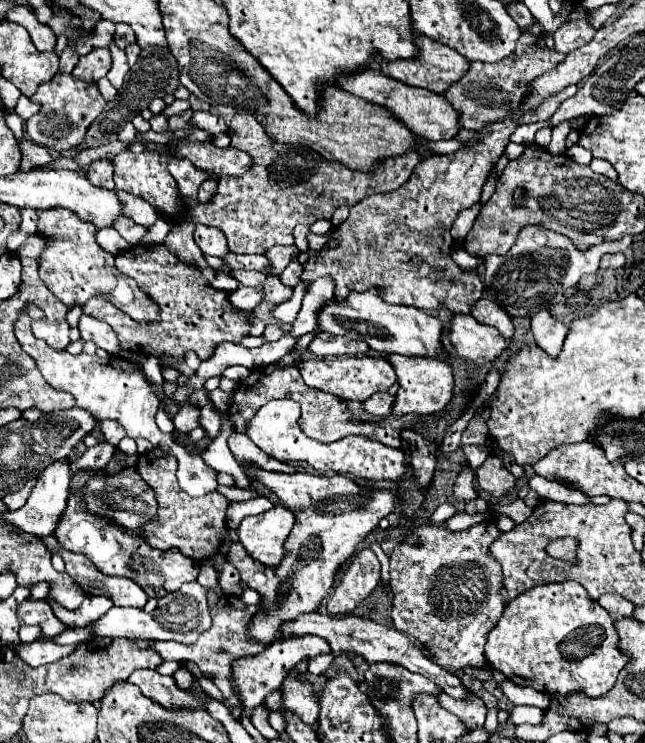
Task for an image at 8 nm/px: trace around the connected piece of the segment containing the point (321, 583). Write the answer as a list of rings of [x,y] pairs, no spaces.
[[[247,467],[247,473],[251,481],[267,485],[283,501],[283,505],[295,513],[295,525],[285,543],[285,559],[281,561],[279,567],[265,567],[259,561],[249,561],[249,555],[241,555],[239,543],[231,543],[229,553],[227,553],[227,561],[241,573],[243,583],[247,583],[251,589],[255,589],[261,595],[259,613],[249,623],[249,635],[269,645],[275,639],[281,639],[279,627],[283,621],[291,621],[297,615],[311,613],[319,607],[319,603],[323,601],[323,597],[327,597],[331,589],[339,567],[355,553],[357,545],[365,541],[365,537],[379,525],[379,521],[395,511],[395,499],[399,499],[401,495],[395,495],[393,491],[387,491],[387,489],[363,487],[355,483],[353,479],[341,477],[341,475],[311,475],[311,473],[285,475],[285,473],[261,471],[257,467]]]

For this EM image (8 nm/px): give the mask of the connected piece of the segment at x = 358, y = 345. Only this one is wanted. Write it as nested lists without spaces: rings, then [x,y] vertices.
[[[321,333],[313,339],[309,345],[309,351],[317,357],[339,357],[339,355],[365,355],[369,351],[369,345],[365,341],[357,341],[351,337],[339,337],[339,335],[329,335]]]

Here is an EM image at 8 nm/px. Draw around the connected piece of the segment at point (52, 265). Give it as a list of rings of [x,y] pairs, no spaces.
[[[49,209],[39,211],[39,235],[47,239],[47,247],[43,251],[39,275],[49,287],[49,291],[67,307],[79,305],[83,307],[85,301],[97,295],[109,295],[111,303],[121,309],[123,313],[131,315],[139,323],[157,323],[159,321],[159,307],[153,299],[147,297],[139,289],[139,285],[129,279],[127,275],[115,269],[115,257],[107,253],[95,239],[97,227],[73,217],[67,209]]]

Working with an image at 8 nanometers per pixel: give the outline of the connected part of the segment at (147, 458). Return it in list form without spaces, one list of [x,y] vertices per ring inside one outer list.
[[[153,449],[149,453],[139,455],[135,469],[141,475],[141,479],[155,491],[159,511],[153,517],[153,521],[147,521],[141,529],[133,529],[129,533],[143,537],[151,547],[161,551],[177,547],[185,557],[193,559],[195,563],[211,559],[221,549],[221,535],[227,531],[225,527],[227,499],[221,493],[189,497],[185,491],[181,491],[175,475],[177,459],[171,453],[165,453],[163,449]]]

